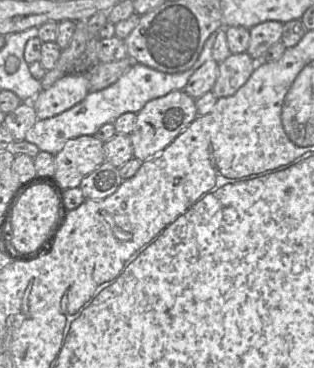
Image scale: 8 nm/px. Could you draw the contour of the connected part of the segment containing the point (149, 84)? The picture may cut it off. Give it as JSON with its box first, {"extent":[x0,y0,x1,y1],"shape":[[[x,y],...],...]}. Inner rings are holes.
{"extent":[25,32,217,156],"shape":[[[214,32],[205,42],[203,50],[197,61],[191,68],[180,73],[164,73],[140,63],[132,63],[128,71],[121,76],[115,83],[100,91],[90,91],[87,96],[77,105],[67,111],[52,118],[37,120],[34,126],[27,132],[25,140],[36,145],[40,151],[48,152],[56,156],[72,139],[80,136],[94,136],[97,131],[105,124],[114,124],[114,122],[125,113],[138,113],[149,102],[163,97],[171,92],[184,90],[189,78],[207,61],[213,60],[212,51],[216,40],[217,32]]]}

